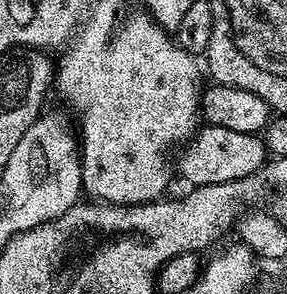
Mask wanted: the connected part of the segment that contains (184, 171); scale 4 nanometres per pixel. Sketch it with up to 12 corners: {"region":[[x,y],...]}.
{"region":[[205,124],[174,169],[189,186],[234,183],[263,169],[263,136]]}

